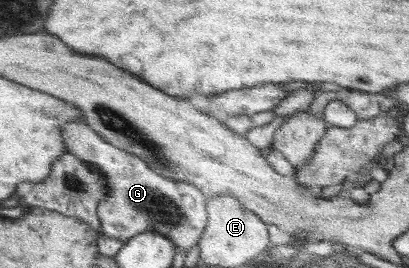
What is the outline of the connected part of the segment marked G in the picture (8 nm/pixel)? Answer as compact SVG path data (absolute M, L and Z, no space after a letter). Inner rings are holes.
M72 121L62 128L62 133L66 139L67 152L98 169L107 179L108 196L98 208L102 236L126 242L148 231L156 231L156 234L171 239L179 252L189 252L199 244L207 223L205 204L208 199L199 187L174 182L156 174L156 170L143 161L144 158L138 158L136 154L109 143L84 122Z

